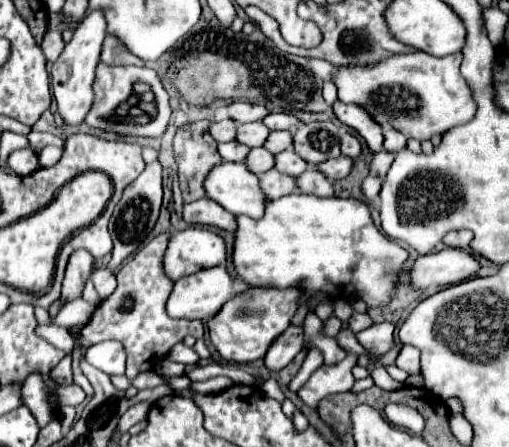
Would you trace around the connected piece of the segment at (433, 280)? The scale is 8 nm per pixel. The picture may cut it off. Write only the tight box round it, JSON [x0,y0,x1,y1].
[412,248,480,290]

